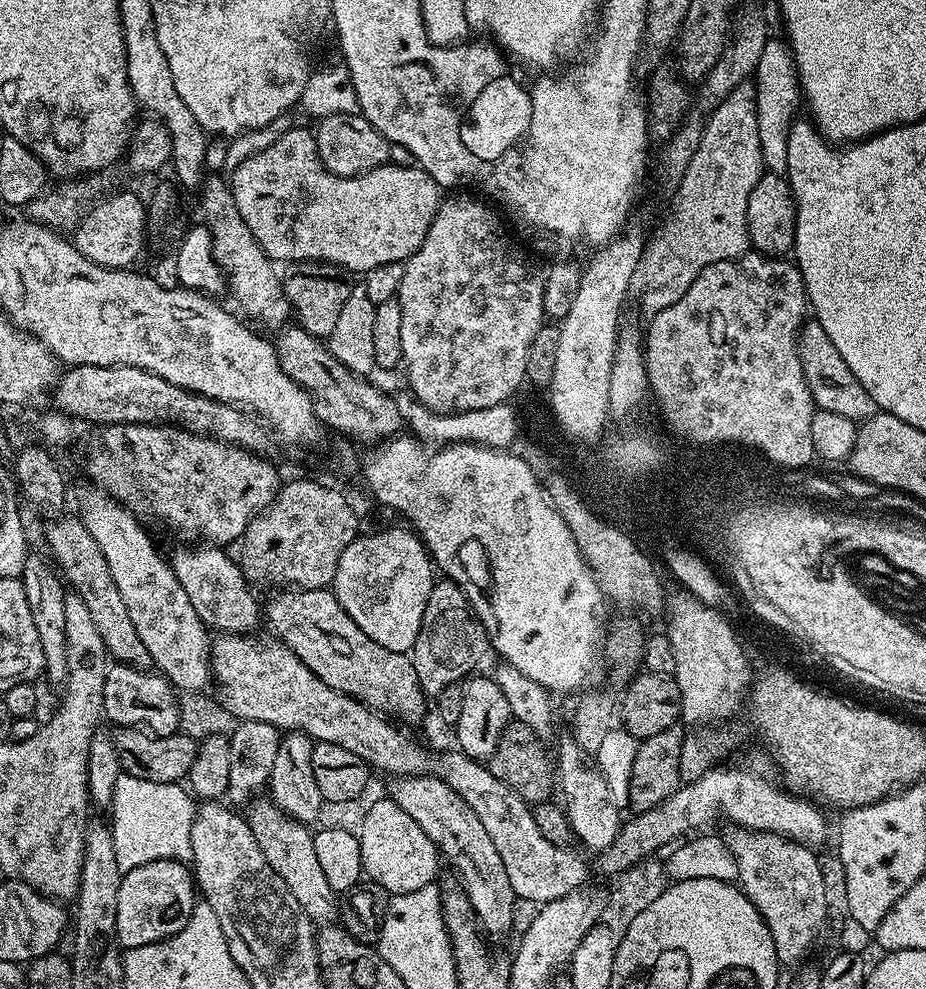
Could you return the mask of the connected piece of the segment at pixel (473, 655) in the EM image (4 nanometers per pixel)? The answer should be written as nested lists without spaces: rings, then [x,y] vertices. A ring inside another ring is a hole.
[[[447,578],[437,579],[433,583],[430,598],[426,602],[426,614],[422,614],[422,626],[410,653],[414,674],[418,674],[418,682],[428,698],[440,696],[446,686],[471,677],[484,654],[490,650],[488,637],[484,635],[484,628],[475,612],[456,608],[457,588],[455,582]],[[475,636],[478,636],[477,640]]]

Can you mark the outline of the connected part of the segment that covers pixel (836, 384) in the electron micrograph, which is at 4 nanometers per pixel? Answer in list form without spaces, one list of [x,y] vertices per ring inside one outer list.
[[[812,318],[801,324],[800,334],[796,338],[796,349],[802,362],[802,374],[806,374],[812,400],[819,411],[842,414],[842,418],[850,418],[857,422],[866,421],[877,412],[874,398],[870,398],[870,394],[866,394],[866,386],[862,386],[862,382],[854,378],[850,366],[846,366],[846,358],[838,354],[834,342],[830,342],[830,334],[822,330],[816,319]]]

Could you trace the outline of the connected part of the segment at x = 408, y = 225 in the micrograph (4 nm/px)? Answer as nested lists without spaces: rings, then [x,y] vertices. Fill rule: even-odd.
[[[293,126],[288,133],[283,134],[282,138],[278,139],[278,142],[274,142],[272,146],[268,146],[261,153],[256,153],[252,157],[246,158],[241,165],[232,170],[230,172],[230,178],[232,178],[232,180],[230,179],[230,187],[234,202],[238,206],[238,214],[242,214],[242,222],[246,222],[246,226],[250,226],[250,234],[254,234],[258,246],[262,246],[262,250],[266,253],[269,260],[273,262],[318,260],[321,264],[334,264],[349,274],[363,274],[374,270],[374,266],[383,266],[385,262],[403,262],[411,258],[418,250],[418,246],[422,246],[422,242],[426,238],[426,230],[430,230],[430,222],[434,222],[434,214],[438,210],[442,199],[442,189],[439,184],[434,182],[434,178],[430,178],[430,174],[425,172],[423,168],[419,166],[411,167],[407,168],[404,164],[389,162],[378,166],[374,170],[370,170],[366,174],[335,176],[327,172],[324,169],[324,165],[320,162],[315,135],[309,129],[307,132],[304,128]]]

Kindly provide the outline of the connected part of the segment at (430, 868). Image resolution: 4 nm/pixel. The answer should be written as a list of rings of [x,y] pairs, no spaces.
[[[385,798],[374,802],[373,808],[366,813],[366,822],[362,822],[360,831],[360,853],[362,854],[363,875],[372,880],[378,886],[382,886],[392,896],[410,894],[410,890],[422,890],[422,886],[433,883],[437,878],[436,871],[442,865],[442,857],[437,852],[434,842],[422,834],[422,826],[402,810],[391,798]]]

